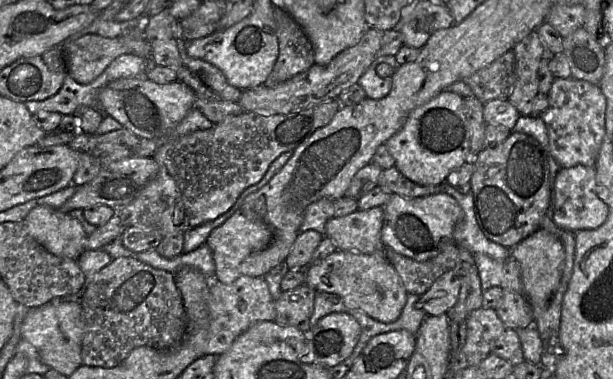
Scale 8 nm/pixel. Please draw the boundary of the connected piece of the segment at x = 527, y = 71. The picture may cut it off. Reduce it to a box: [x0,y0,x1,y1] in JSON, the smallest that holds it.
[508,30,545,116]

